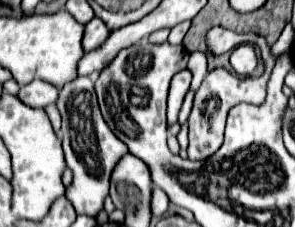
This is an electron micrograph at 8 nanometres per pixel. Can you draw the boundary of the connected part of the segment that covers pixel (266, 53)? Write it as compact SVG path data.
M248 32L246 38L242 36L242 42L250 42L254 46L258 46L262 50L262 58L266 62L266 72L262 74L262 78L236 78L234 74L226 72L224 68L216 68L212 72L206 74L202 86L198 88L196 96L194 96L194 108L190 112L188 118L188 138L190 138L190 146L188 146L188 158L190 160L206 160L210 158L220 146L222 146L222 136L224 136L224 122L226 122L226 114L232 106L236 106L238 102L248 102L248 104L262 104L266 98L266 86L268 86L268 78L272 74L272 68L278 60L278 56L272 54L272 48L266 44L266 38Z

